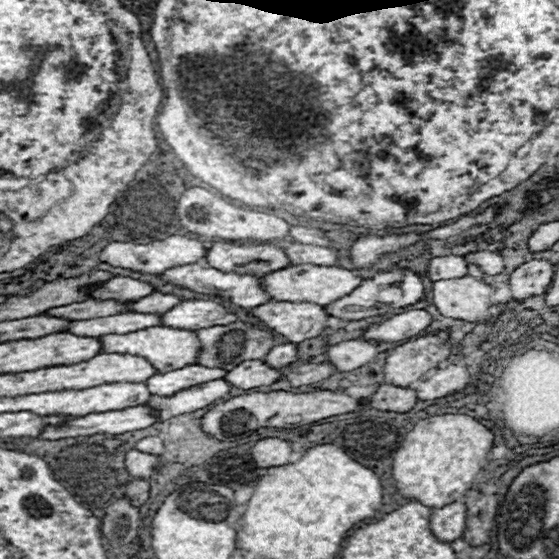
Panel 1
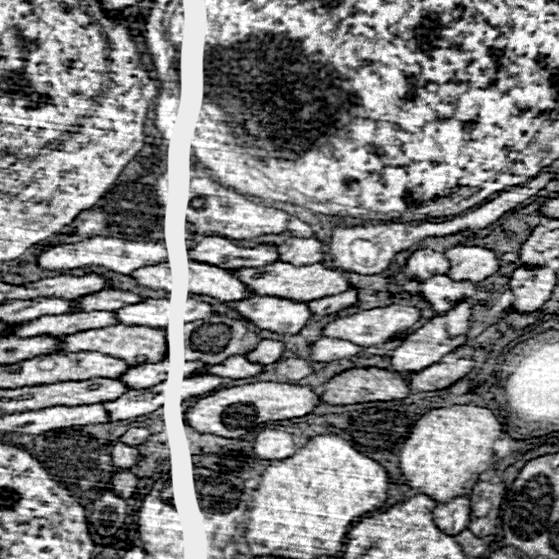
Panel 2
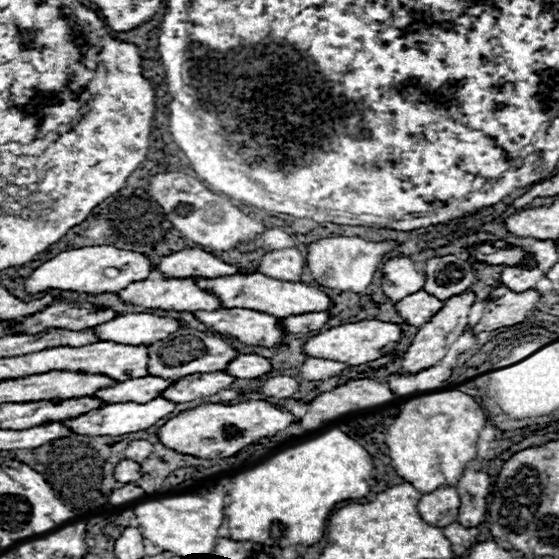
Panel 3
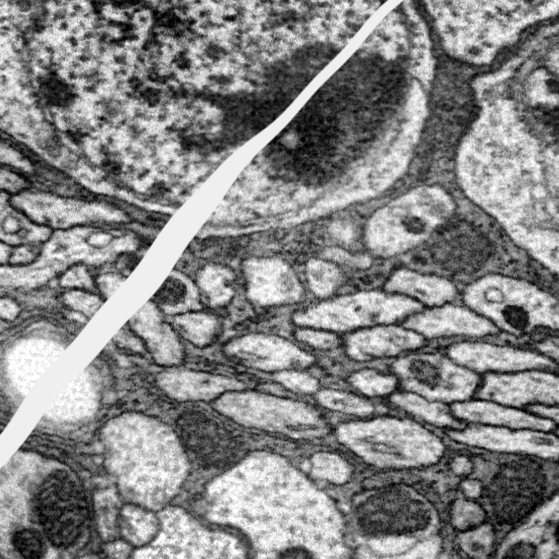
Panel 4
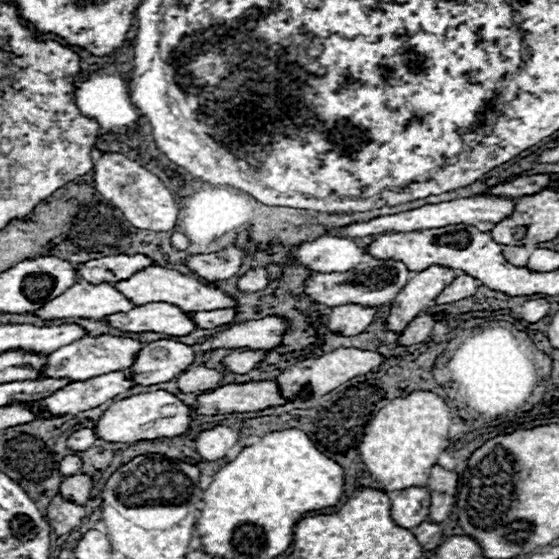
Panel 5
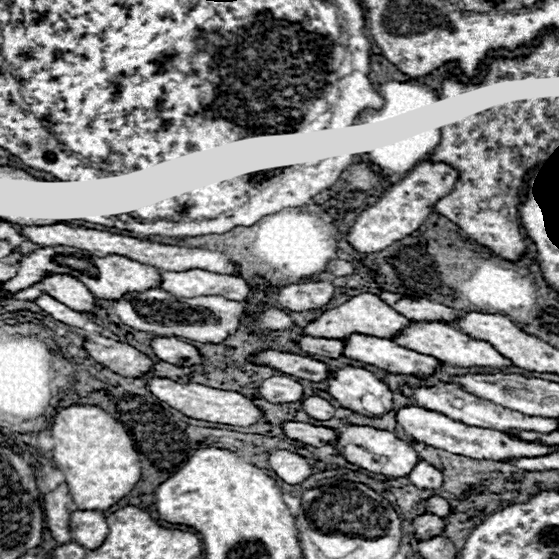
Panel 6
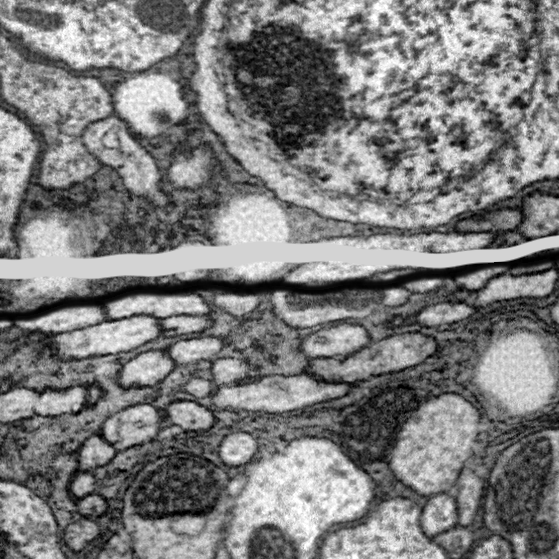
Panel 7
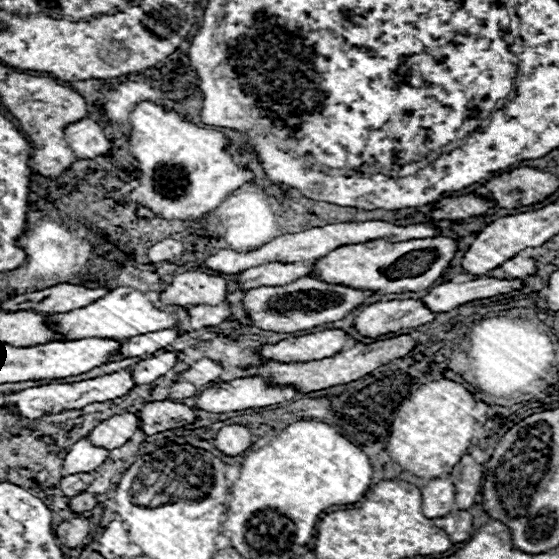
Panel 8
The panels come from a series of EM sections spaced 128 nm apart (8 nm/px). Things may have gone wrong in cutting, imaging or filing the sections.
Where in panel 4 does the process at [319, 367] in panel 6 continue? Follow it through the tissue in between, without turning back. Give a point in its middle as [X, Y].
[263, 351]

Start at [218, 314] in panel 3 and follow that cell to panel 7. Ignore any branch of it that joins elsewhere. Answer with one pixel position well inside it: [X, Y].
[113, 337]

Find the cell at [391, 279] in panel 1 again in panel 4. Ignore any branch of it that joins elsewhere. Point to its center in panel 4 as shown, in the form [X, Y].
[326, 340]

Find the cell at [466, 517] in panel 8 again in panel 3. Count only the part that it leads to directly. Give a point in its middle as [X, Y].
[461, 538]

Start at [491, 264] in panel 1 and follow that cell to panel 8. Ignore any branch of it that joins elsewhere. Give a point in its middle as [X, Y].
[305, 304]

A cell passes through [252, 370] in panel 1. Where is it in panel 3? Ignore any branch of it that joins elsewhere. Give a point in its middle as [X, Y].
[197, 385]

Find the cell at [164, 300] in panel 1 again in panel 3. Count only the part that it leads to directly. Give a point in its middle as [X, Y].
[77, 317]

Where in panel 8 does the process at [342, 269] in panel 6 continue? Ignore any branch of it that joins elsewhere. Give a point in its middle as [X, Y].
[168, 249]

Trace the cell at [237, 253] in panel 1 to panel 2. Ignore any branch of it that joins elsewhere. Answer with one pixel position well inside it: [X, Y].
[218, 251]

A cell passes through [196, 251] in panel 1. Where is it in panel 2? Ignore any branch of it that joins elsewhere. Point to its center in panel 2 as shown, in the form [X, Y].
[120, 256]

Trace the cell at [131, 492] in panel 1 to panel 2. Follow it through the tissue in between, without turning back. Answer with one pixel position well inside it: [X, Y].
[125, 483]

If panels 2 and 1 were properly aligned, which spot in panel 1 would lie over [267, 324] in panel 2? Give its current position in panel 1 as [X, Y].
[263, 331]

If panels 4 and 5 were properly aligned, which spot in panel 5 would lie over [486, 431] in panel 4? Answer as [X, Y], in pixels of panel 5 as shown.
[68, 401]

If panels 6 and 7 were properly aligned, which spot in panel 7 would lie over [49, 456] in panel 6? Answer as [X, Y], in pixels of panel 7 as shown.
[482, 447]

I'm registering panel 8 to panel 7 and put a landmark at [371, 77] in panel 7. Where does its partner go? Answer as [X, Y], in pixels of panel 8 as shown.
[357, 64]

